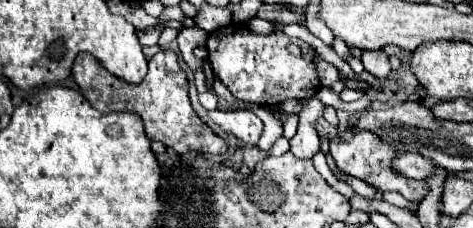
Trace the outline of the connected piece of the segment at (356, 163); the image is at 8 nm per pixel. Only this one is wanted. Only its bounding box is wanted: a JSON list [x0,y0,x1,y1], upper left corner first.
[330,131,428,199]

